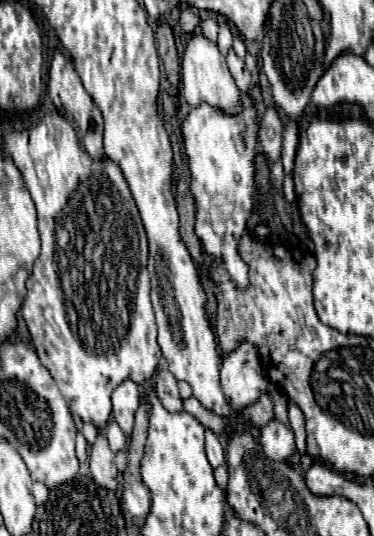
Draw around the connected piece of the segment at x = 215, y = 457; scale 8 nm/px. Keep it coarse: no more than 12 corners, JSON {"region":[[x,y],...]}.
{"region":[[205,429],[205,451],[213,467],[225,463],[223,445]]}

